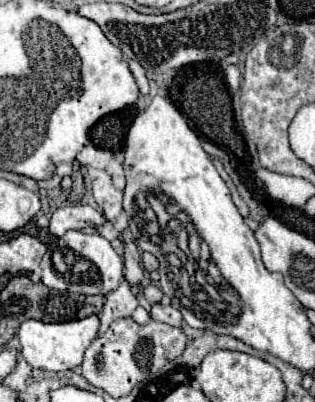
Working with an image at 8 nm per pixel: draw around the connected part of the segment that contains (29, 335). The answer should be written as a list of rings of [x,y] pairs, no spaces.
[[[95,315],[69,323],[43,323],[37,319],[29,319],[19,327],[21,355],[35,369],[43,369],[43,371],[75,369],[81,365],[85,349],[97,337],[97,329],[99,329],[99,319]]]

